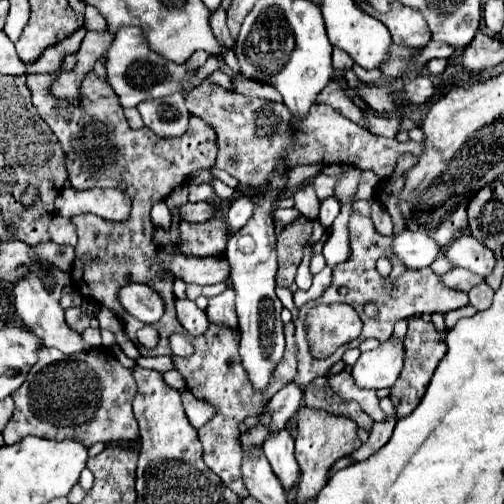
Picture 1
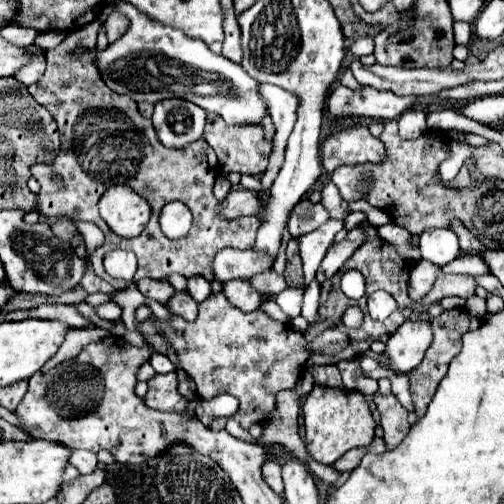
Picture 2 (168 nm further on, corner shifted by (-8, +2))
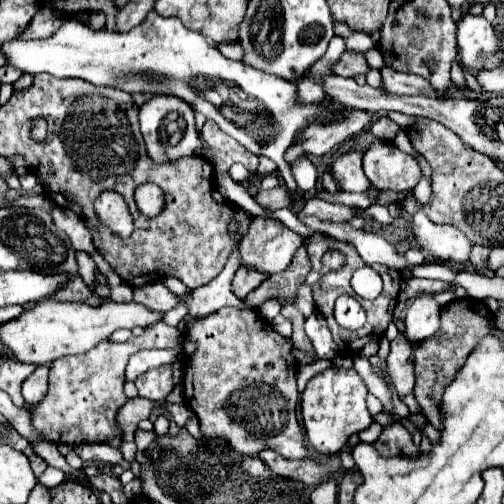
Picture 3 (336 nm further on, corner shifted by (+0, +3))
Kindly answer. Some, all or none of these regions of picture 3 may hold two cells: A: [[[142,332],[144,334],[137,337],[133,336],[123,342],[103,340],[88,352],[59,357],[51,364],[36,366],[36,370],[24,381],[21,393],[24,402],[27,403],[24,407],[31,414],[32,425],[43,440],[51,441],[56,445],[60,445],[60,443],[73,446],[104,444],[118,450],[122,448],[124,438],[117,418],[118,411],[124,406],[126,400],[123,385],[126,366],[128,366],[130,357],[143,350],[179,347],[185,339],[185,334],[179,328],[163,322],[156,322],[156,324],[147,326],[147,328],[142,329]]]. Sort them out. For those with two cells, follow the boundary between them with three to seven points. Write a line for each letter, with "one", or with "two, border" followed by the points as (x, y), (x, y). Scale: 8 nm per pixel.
A: two, border (51, 364), (48, 370), (45, 393), (37, 403), (27, 405)

